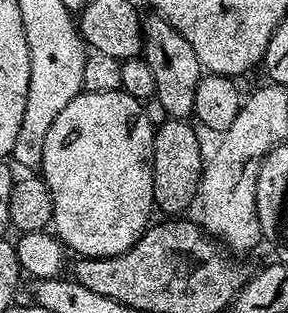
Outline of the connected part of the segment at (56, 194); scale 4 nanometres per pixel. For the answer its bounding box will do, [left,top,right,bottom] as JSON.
[41,90,155,259]

